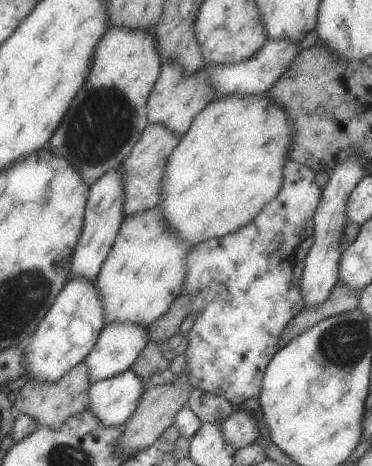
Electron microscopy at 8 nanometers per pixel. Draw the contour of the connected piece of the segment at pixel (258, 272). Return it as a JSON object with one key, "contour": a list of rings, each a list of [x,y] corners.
{"contour":[[[288,160],[283,167],[283,184],[279,194],[244,227],[234,233],[194,244],[187,255],[187,278],[183,292],[193,297],[191,312],[200,311],[192,329],[186,333],[189,342],[186,375],[193,386],[225,397],[235,407],[248,399],[259,399],[265,369],[281,347],[283,331],[305,307],[301,280],[294,276],[294,250],[313,235],[314,216],[322,199],[315,171]]]}

